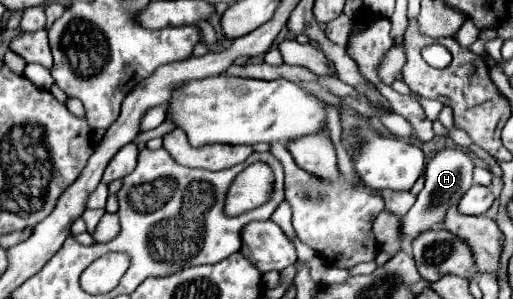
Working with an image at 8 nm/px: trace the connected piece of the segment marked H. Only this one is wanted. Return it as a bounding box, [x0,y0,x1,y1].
[401,148,475,242]

